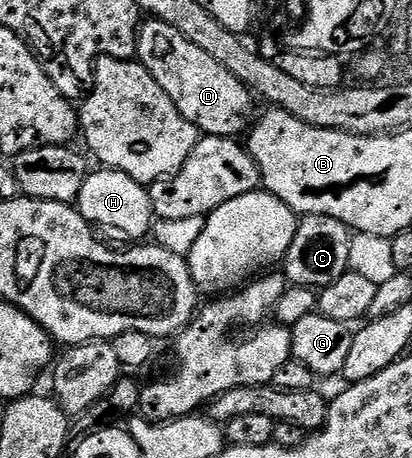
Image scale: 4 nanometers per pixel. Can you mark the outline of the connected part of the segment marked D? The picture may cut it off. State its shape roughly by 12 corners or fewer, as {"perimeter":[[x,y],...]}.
{"perimeter":[[160,19],[137,60],[204,135],[237,138],[254,97]]}

